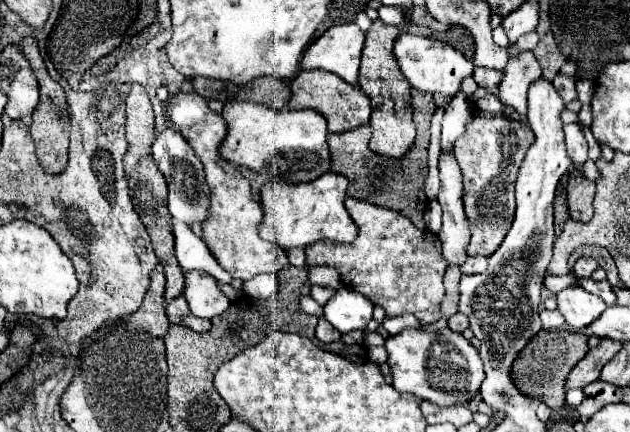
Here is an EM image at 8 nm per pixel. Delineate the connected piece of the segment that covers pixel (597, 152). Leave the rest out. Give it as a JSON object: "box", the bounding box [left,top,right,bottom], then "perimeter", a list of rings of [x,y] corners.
{"box":[583,127,601,161],"perimeter":[[[589,127],[583,129],[583,135],[585,135],[587,143],[589,143],[589,159],[591,159],[591,161],[597,161],[597,159],[601,157],[601,147],[599,147],[599,143],[597,143],[595,137],[591,135],[591,129],[589,129]]]}

